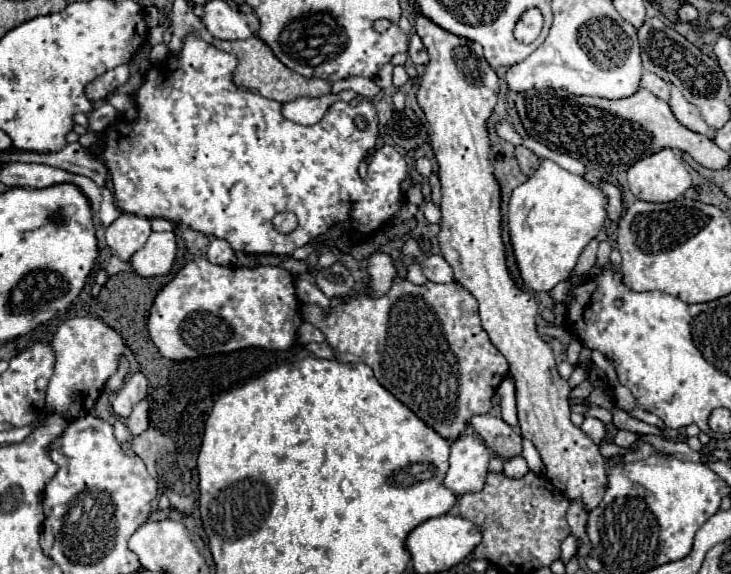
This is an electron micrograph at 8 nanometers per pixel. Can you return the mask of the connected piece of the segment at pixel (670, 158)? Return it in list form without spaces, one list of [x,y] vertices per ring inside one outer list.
[[[662,149],[628,169],[628,187],[636,199],[668,203],[690,189],[692,177],[672,149]]]

